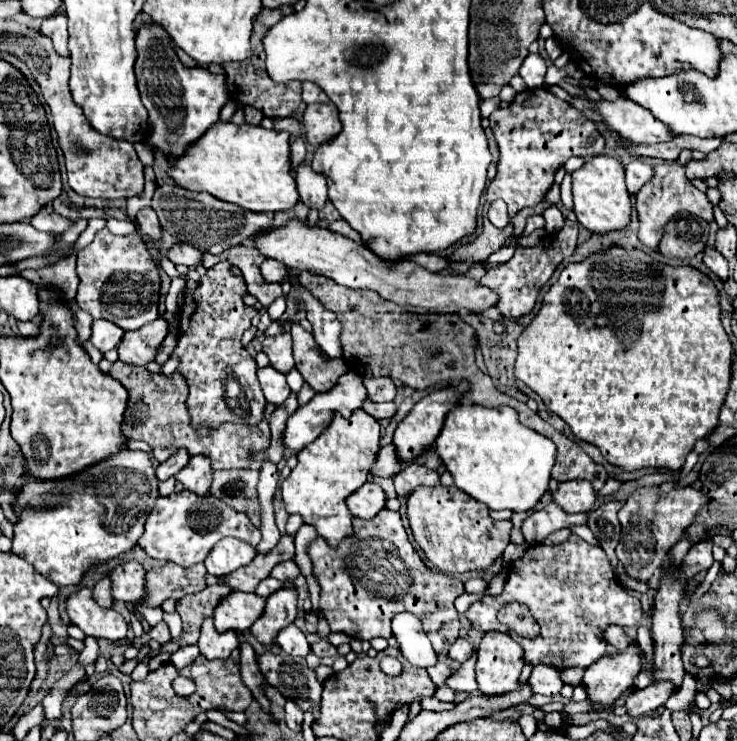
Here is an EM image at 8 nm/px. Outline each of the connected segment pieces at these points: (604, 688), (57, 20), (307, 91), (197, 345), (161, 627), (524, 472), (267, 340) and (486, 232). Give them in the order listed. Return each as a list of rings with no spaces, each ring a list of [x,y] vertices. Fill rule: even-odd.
[[[632,643],[632,647],[622,653],[618,651],[594,661],[582,677],[582,683],[588,689],[588,699],[594,701],[594,711],[610,707],[624,691],[630,689],[640,671],[642,651],[638,643]]]
[[[54,15],[50,19],[42,21],[40,31],[52,39],[54,51],[62,57],[68,57],[68,31],[66,31],[66,17],[64,15]]]
[[[304,81],[302,83],[302,89],[304,89],[304,93],[302,93],[302,99],[304,99],[304,103],[324,103],[328,100],[327,95],[320,89],[315,83],[312,81]]]
[[[226,261],[216,263],[206,271],[204,277],[200,277],[196,289],[184,289],[184,301],[180,305],[180,327],[178,327],[178,345],[174,347],[170,357],[178,357],[178,371],[188,381],[188,399],[186,409],[192,427],[206,427],[214,429],[222,423],[258,423],[262,419],[262,409],[266,405],[266,399],[262,395],[260,383],[256,379],[256,361],[250,357],[250,353],[242,347],[242,335],[246,329],[250,329],[252,319],[258,315],[254,307],[248,307],[244,303],[246,295],[246,281],[242,275],[232,273],[232,265]]]
[[[160,621],[158,625],[154,625],[150,631],[148,631],[148,635],[154,639],[154,641],[158,641],[160,645],[162,643],[168,643],[172,637],[170,637],[170,631],[168,631],[168,625],[164,623],[164,621]]]
[[[458,403],[444,421],[434,451],[454,477],[454,485],[490,509],[528,511],[546,493],[556,447],[544,435],[524,427],[512,407]]]
[[[282,333],[276,337],[264,337],[262,351],[268,355],[270,365],[280,373],[288,373],[294,367],[292,359],[292,337],[290,333]]]
[[[484,221],[482,233],[480,233],[472,243],[466,243],[466,245],[458,247],[458,249],[450,255],[448,271],[466,273],[472,265],[478,265],[478,263],[484,261],[490,253],[498,251],[510,235],[512,235],[512,223],[506,225],[504,229],[496,229],[490,221]]]

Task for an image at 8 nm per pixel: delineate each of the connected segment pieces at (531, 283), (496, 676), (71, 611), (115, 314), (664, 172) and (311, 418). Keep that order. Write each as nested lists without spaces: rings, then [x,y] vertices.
[[[566,221],[564,229],[556,235],[550,235],[542,245],[536,245],[536,247],[518,245],[516,253],[510,261],[486,271],[486,275],[480,279],[480,283],[490,287],[498,295],[496,309],[502,313],[504,319],[516,319],[534,309],[540,287],[544,287],[544,283],[550,279],[550,275],[554,273],[558,263],[564,259],[564,255],[568,257],[574,253],[576,237],[578,237],[578,225],[572,221]]]
[[[490,631],[482,637],[480,647],[478,647],[478,655],[476,655],[476,681],[478,681],[478,689],[486,695],[502,695],[508,693],[512,689],[518,687],[518,677],[520,671],[524,667],[524,659],[522,659],[524,651],[522,647],[506,633],[500,631]]]
[[[80,587],[66,599],[66,611],[74,625],[78,625],[86,635],[106,637],[106,639],[122,639],[126,637],[128,625],[124,617],[114,611],[100,607],[92,597],[90,587]]]
[[[108,229],[98,231],[94,241],[78,253],[76,271],[80,277],[76,303],[94,319],[108,319],[124,331],[134,331],[158,317],[160,277],[156,261],[138,231],[126,237],[112,235]]]
[[[682,151],[678,161],[664,161],[664,163],[658,163],[654,165],[654,179],[650,179],[638,193],[636,193],[636,211],[638,211],[638,221],[640,221],[640,231],[638,231],[638,237],[640,241],[648,247],[648,249],[656,249],[658,247],[658,241],[662,235],[654,235],[654,233],[660,233],[664,231],[664,225],[670,217],[674,217],[676,213],[680,211],[686,211],[690,215],[696,215],[704,221],[712,221],[712,203],[706,199],[706,195],[702,191],[698,191],[690,179],[684,175],[684,169],[682,165],[692,157],[690,151]]]
[[[348,371],[346,375],[342,375],[342,379],[338,379],[338,383],[336,383],[330,391],[316,393],[306,405],[298,407],[298,409],[294,411],[294,415],[290,415],[290,419],[286,421],[286,427],[284,427],[284,435],[282,435],[282,445],[284,445],[284,449],[290,449],[290,451],[298,453],[300,449],[304,449],[308,443],[312,443],[312,441],[326,429],[326,423],[330,423],[332,413],[338,411],[338,413],[342,413],[344,417],[350,417],[350,413],[352,413],[354,409],[360,409],[360,407],[362,407],[364,397],[366,397],[366,387],[362,385],[360,375]]]

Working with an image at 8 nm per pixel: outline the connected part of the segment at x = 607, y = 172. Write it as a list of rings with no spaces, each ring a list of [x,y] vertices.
[[[596,155],[572,173],[574,213],[578,223],[592,233],[610,233],[624,229],[630,221],[630,195],[624,183],[624,165],[612,155]]]

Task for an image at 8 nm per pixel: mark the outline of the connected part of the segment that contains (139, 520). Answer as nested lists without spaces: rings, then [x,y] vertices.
[[[122,451],[108,455],[106,459],[62,479],[24,477],[24,483],[16,489],[16,499],[12,503],[18,517],[14,525],[12,549],[32,563],[42,577],[50,579],[58,587],[78,585],[90,565],[118,557],[138,543],[146,517],[150,515],[156,499],[158,479],[150,455],[144,451]]]

